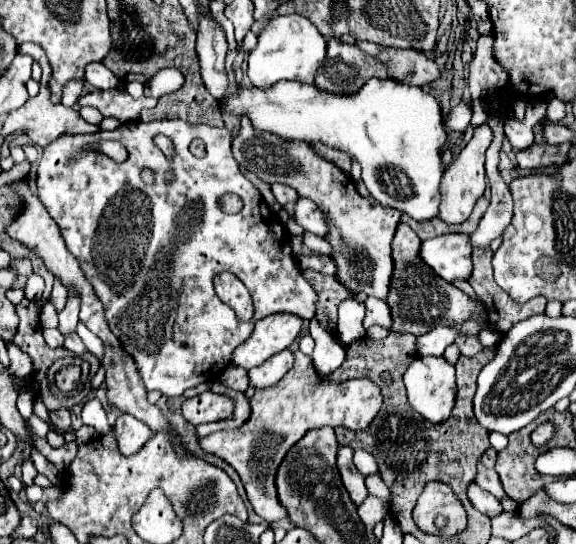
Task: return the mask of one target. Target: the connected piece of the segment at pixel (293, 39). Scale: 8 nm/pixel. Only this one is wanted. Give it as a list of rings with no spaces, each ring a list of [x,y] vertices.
[[[274,16],[266,28],[258,34],[258,44],[248,56],[248,78],[254,86],[266,88],[278,80],[300,80],[314,82],[316,70],[326,56],[326,38],[316,30],[316,26],[300,16]]]

